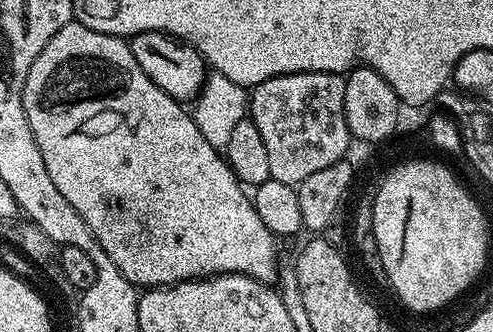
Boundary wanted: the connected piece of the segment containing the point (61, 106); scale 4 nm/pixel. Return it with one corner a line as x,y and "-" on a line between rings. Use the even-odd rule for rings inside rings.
77,20
58,31
39,51
35,63
31,63
31,71
27,75
27,83
23,87
23,111
27,115
27,123
33,132
35,143
39,143
39,155
43,155
43,163
47,167
47,175
59,187
63,199
83,215
83,223
91,231
91,235
111,255
111,263
127,275
127,279
135,286
155,289
163,285
178,285
181,281
196,281
202,277
216,277
218,273
242,273
256,281
273,283
279,277
279,260
277,261
277,245
279,239
263,224
263,219
255,215
250,194
246,192
233,168
225,160
222,150
203,139
203,131
199,131
197,120
182,102
171,99
167,91
159,91
151,79
135,63
135,55
131,55
128,40
115,35
107,35
103,31
91,31
91,27
81,25

